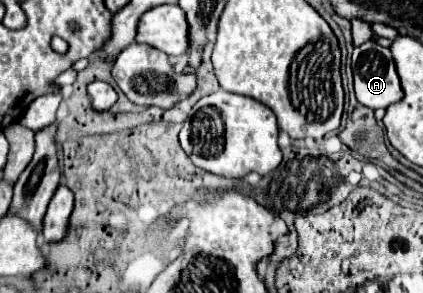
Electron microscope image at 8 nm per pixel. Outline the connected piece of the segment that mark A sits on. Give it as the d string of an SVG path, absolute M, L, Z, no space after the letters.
M374 39L354 47L352 71L354 71L356 99L364 107L380 109L380 107L388 107L388 105L392 105L392 103L396 103L396 101L400 101L404 97L404 91L400 87L400 79L398 79L398 73L396 73L396 63L392 61L390 49L378 45Z

